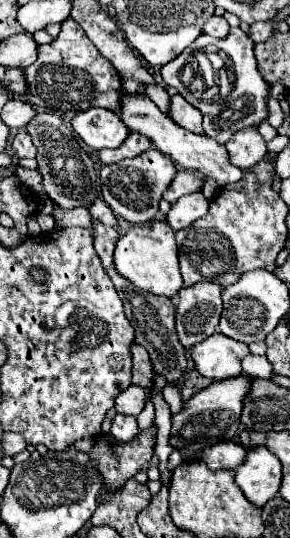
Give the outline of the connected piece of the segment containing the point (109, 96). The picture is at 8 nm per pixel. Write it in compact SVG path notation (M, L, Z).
M66 18L62 22L62 32L52 44L44 44L38 48L38 60L28 66L26 80L30 84L28 90L28 102L34 106L54 108L54 110L74 110L84 112L92 106L108 108L112 112L120 112L120 90L122 80L114 66L92 46L84 30L80 30L80 24L72 18Z

